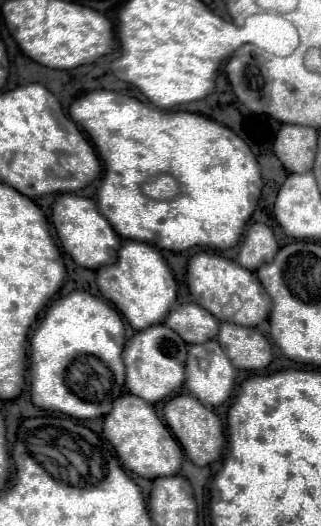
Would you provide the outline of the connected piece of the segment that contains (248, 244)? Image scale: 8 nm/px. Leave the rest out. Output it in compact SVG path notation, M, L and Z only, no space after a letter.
M251 224L245 232L243 244L239 248L237 262L245 266L247 270L257 270L261 264L273 262L275 252L279 250L279 244L271 232L269 226L265 224Z

